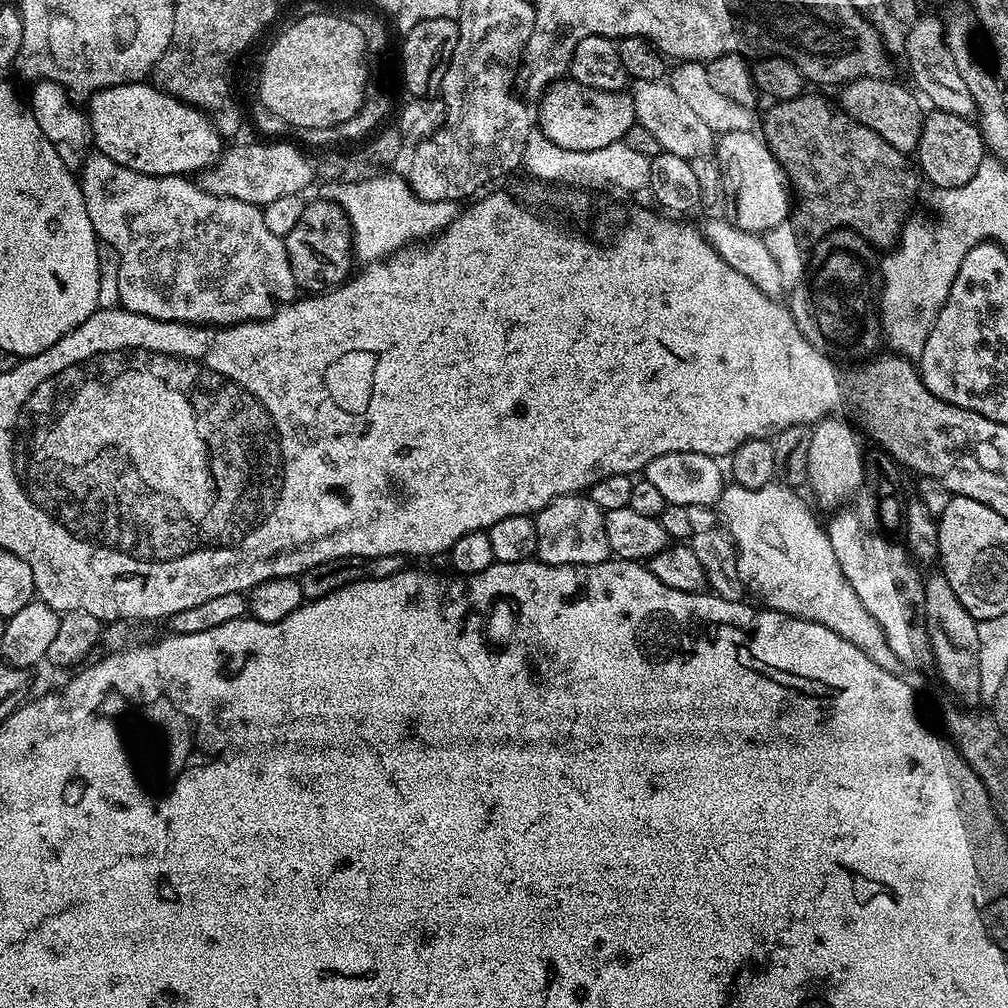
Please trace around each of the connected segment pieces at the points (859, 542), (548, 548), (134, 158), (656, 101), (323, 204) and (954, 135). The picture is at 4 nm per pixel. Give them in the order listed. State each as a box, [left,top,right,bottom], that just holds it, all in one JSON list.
[[826,510,932,668],[534,494,610,566],[86,83,222,177],[628,80,716,159],[283,198,354,294],[914,110,985,190]]

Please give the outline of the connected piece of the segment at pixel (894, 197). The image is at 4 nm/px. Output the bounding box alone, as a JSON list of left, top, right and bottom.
[762,94,922,286]

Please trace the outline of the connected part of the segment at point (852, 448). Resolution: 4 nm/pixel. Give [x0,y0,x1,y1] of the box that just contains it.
[807,416,864,509]

